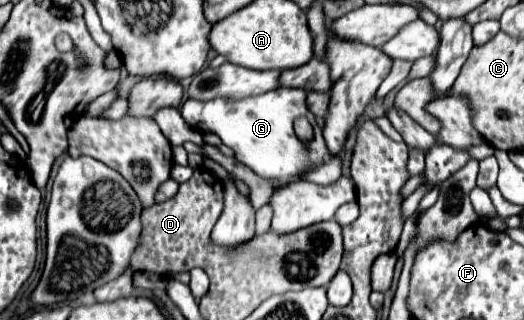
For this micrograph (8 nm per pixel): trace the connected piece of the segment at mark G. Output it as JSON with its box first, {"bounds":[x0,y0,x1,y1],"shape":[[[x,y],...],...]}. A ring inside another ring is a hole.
{"bounds":[182,87,328,185],"shape":[[[278,87],[264,95],[246,97],[244,101],[192,101],[182,107],[182,117],[200,133],[216,133],[224,145],[232,147],[236,159],[248,165],[254,173],[266,179],[276,179],[282,185],[290,185],[298,175],[314,165],[320,165],[328,155],[322,129],[306,103],[306,91],[300,88]],[[306,115],[314,127],[314,139],[302,145],[294,133],[294,119]]]}

